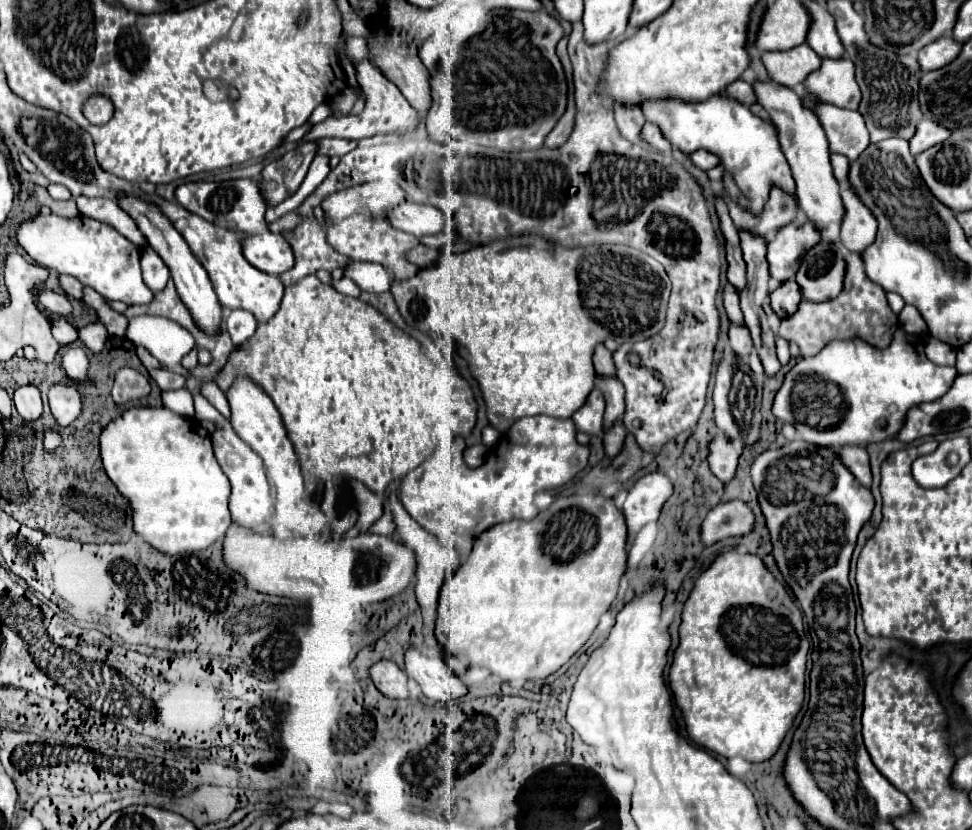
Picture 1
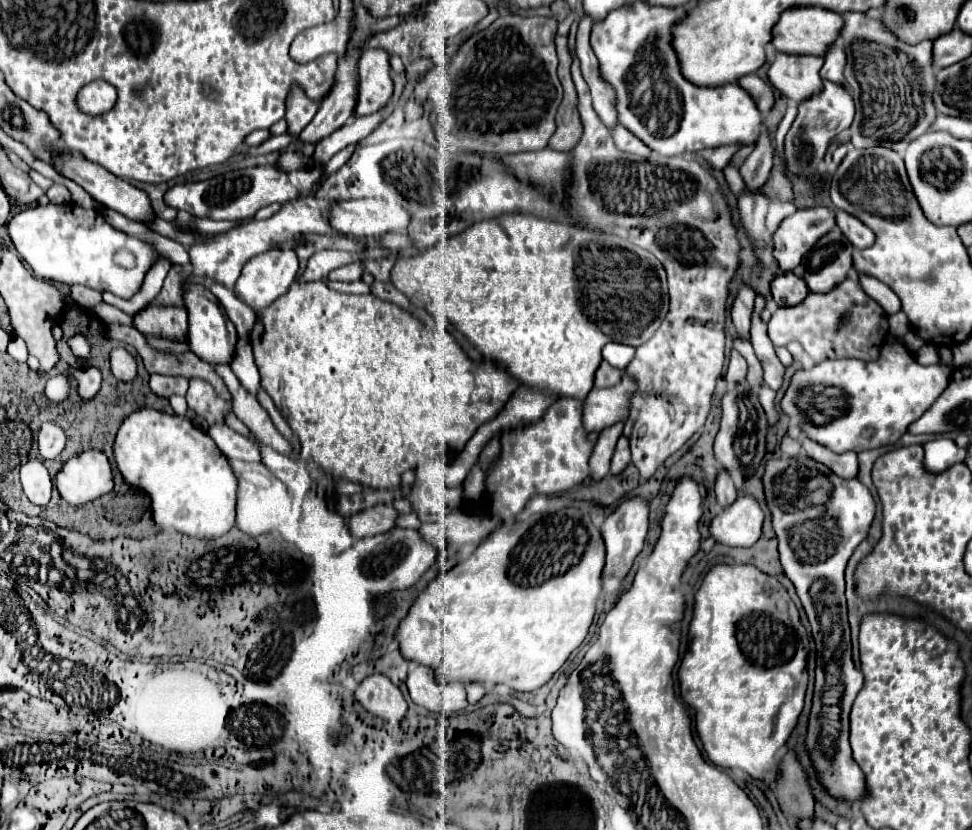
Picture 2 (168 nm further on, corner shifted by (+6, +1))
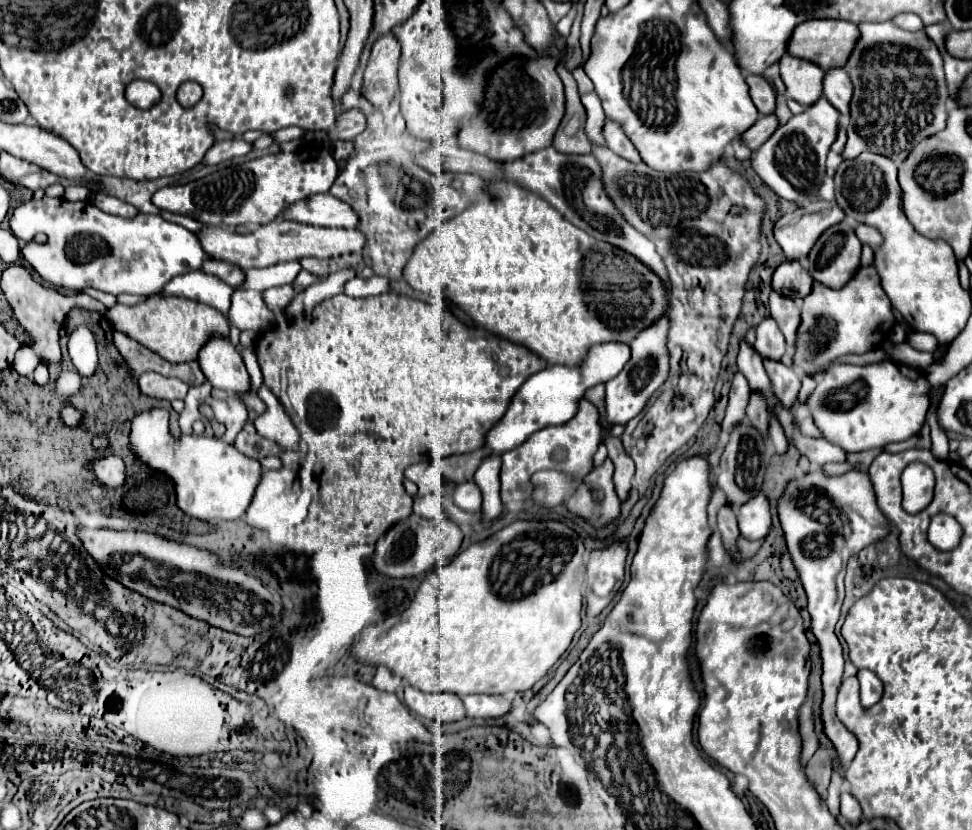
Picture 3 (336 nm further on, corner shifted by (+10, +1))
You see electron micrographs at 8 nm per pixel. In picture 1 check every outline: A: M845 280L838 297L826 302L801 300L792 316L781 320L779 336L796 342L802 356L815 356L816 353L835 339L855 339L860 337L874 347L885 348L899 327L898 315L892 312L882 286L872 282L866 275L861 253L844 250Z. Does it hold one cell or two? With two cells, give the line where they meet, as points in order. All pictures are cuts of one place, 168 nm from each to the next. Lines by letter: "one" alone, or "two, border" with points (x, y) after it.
A: one

